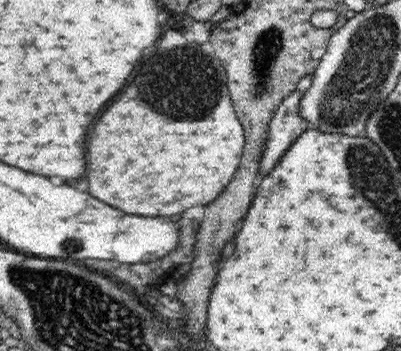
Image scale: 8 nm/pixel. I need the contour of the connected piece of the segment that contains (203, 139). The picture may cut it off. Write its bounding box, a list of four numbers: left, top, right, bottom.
[86,31,245,216]

